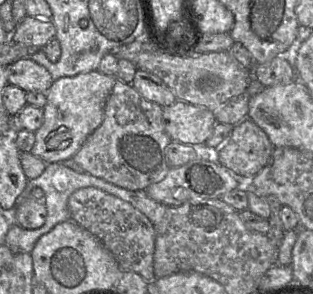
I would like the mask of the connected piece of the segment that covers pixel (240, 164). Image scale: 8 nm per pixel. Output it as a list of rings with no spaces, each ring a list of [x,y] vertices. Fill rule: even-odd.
[[[245,118],[233,126],[230,138],[216,149],[222,166],[249,180],[269,163],[274,146],[256,123]]]

